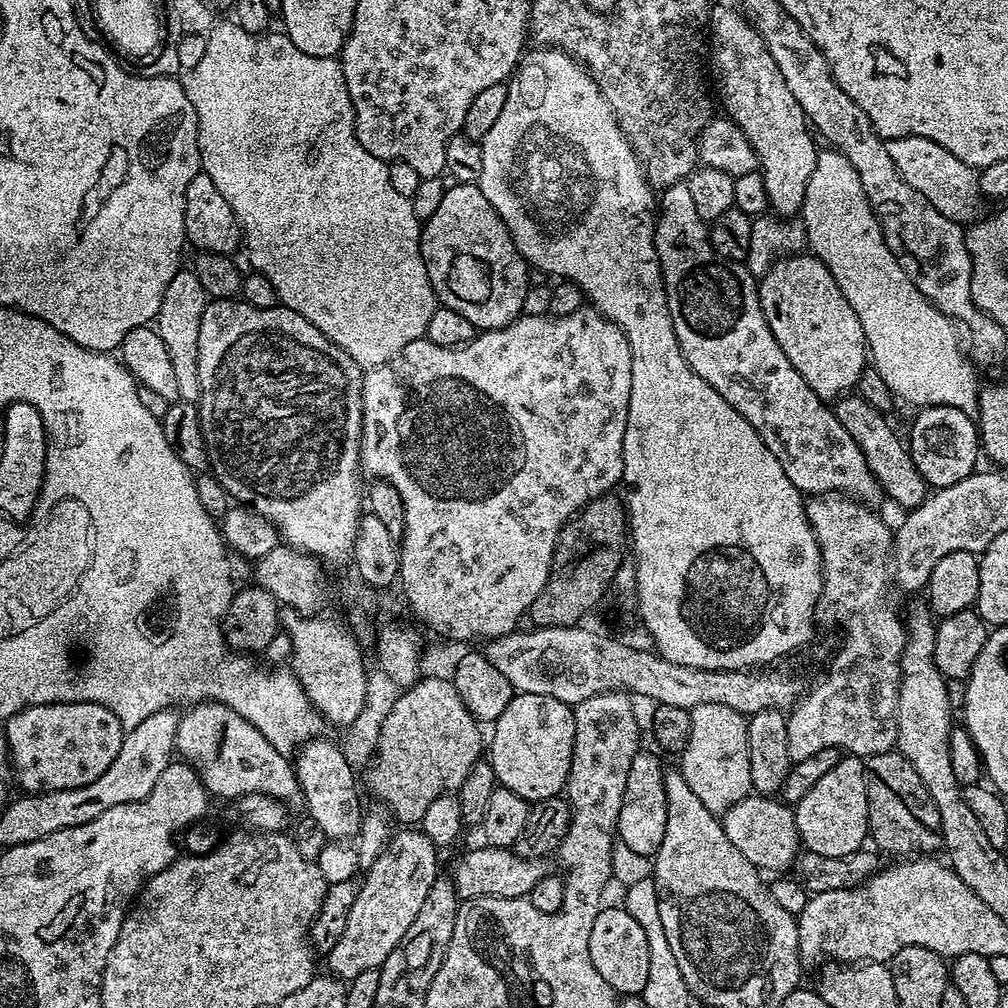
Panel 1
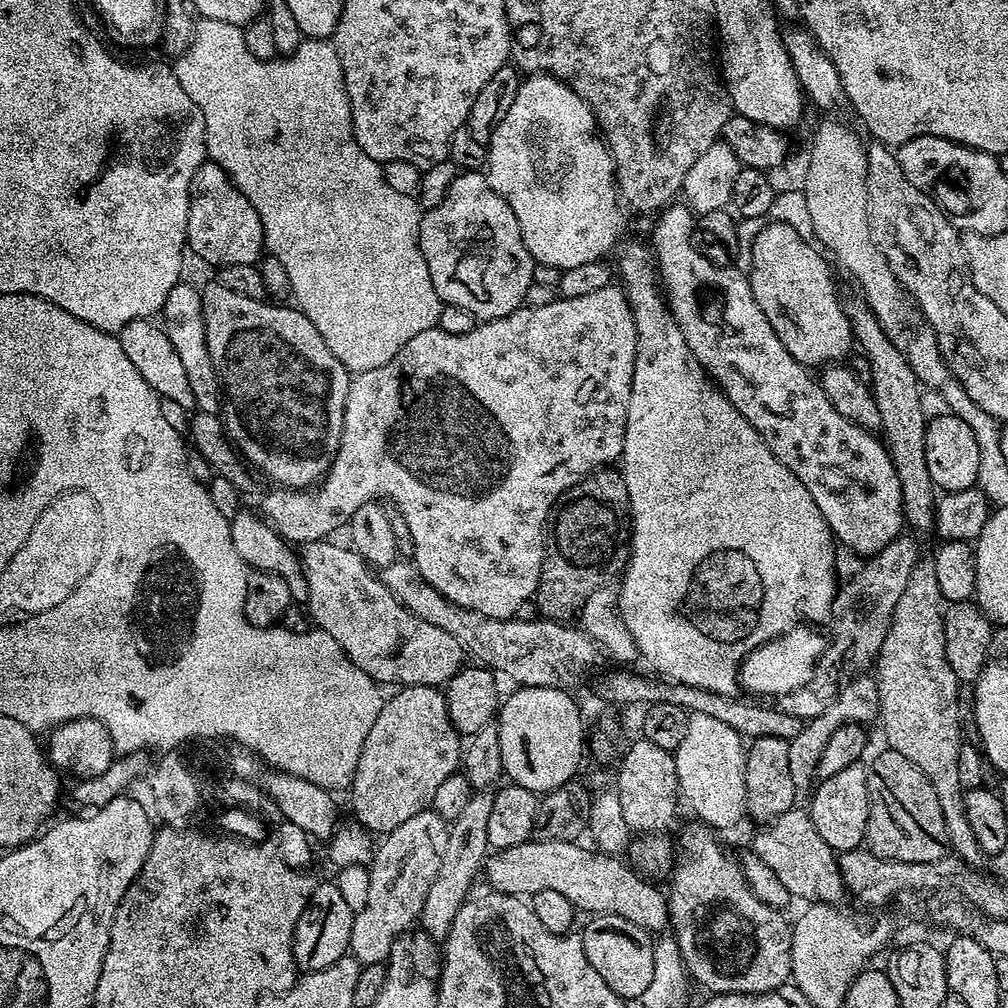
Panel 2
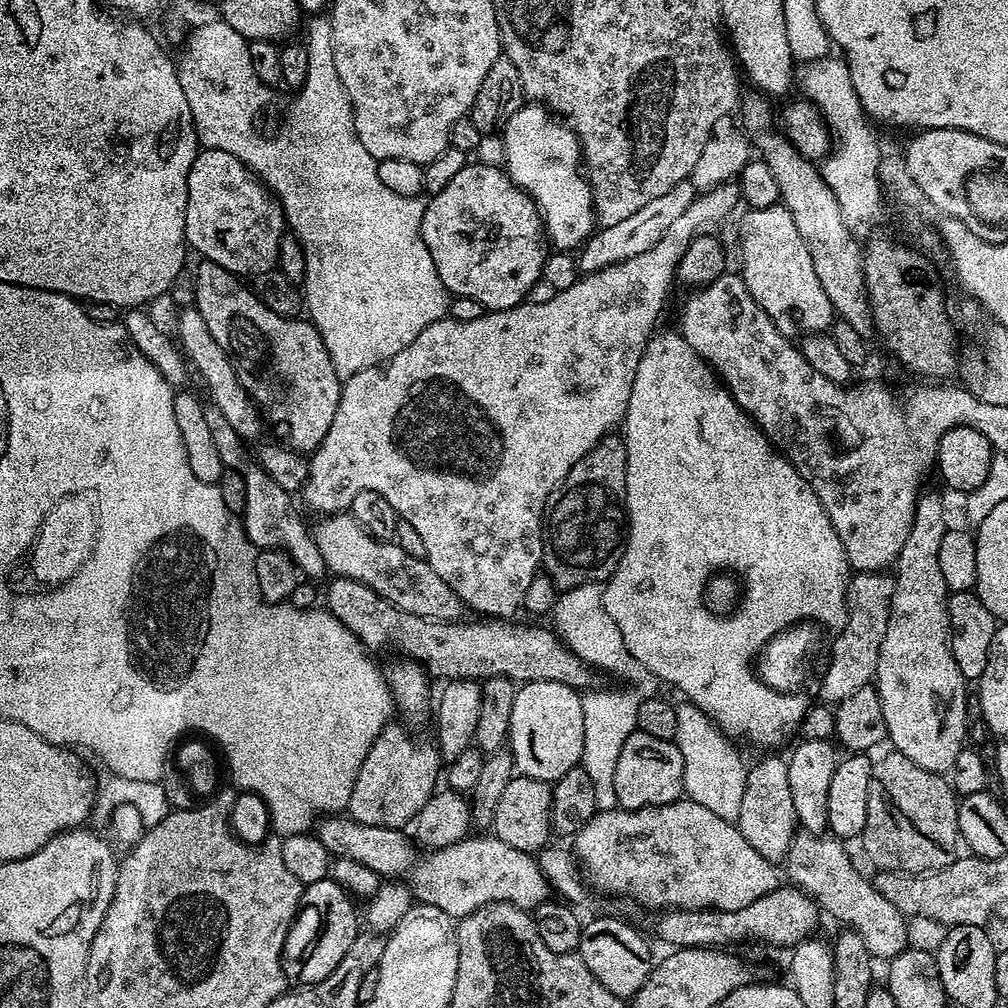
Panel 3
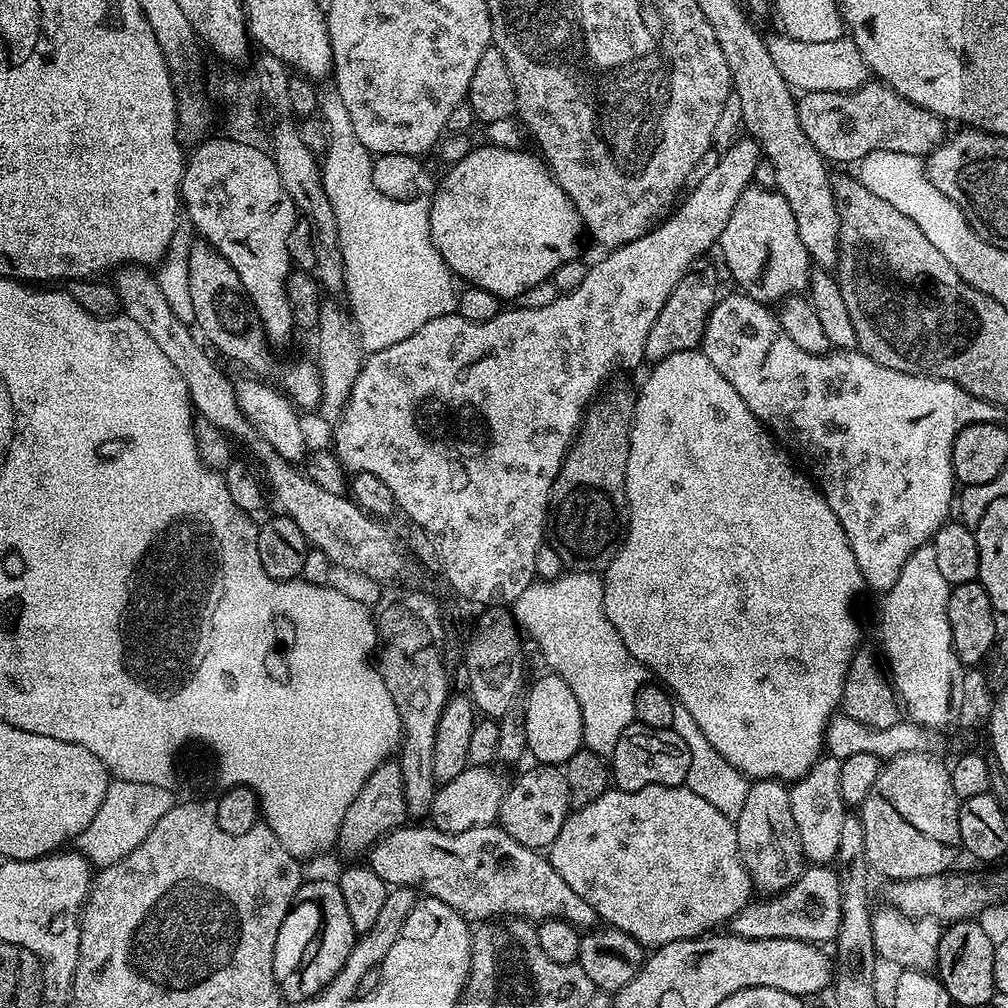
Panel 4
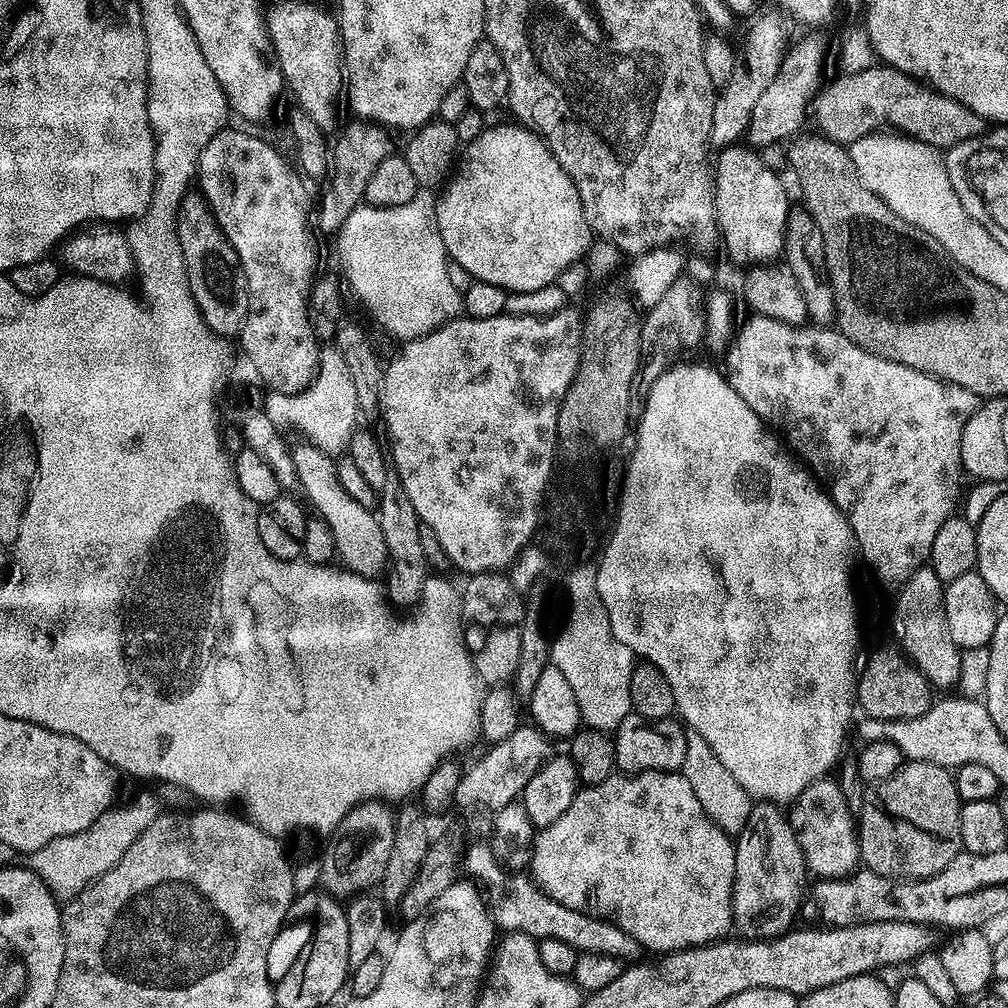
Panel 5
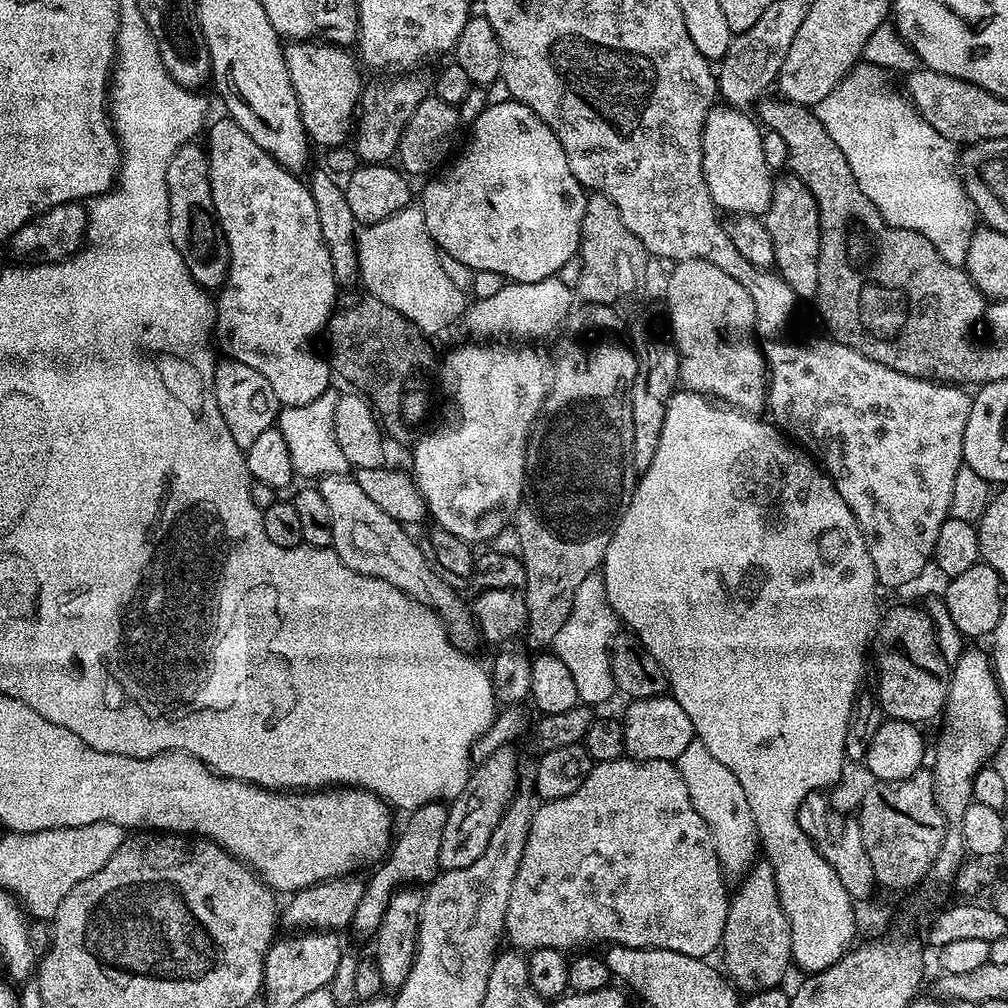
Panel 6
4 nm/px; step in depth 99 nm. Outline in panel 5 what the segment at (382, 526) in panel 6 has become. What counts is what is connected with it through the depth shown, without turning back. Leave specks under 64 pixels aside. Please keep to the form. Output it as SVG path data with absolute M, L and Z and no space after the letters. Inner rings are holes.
M300 442L300 445L292 448L292 461L299 487L304 487L304 492L308 495L307 503L316 507L316 514L328 523L334 534L339 559L344 559L343 563L359 576L368 576L368 568L376 568L380 563L385 563L386 549L377 513L360 505L343 489L333 457L318 450L313 444Z

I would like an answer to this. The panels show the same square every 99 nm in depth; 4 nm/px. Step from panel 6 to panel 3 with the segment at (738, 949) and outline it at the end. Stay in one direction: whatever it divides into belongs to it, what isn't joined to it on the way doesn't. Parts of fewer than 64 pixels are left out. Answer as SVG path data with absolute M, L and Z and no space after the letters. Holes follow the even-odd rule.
M764 754L756 765L748 768L746 790L742 790L742 810L734 822L742 838L762 854L762 858L780 862L787 857L798 831L794 797L790 794L790 774L787 759L780 754Z

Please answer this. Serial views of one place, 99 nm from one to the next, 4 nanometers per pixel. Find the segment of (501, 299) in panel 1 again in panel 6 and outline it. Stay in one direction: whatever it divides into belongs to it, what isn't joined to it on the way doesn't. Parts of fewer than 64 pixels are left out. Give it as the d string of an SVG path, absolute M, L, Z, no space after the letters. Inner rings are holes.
M511 98L503 99L497 104L496 101L489 103L488 107L483 108L471 121L472 144L465 146L464 160L458 161L445 176L437 175L432 178L437 178L437 180L429 179L427 181L429 184L424 188L424 201L422 201L426 230L430 234L430 238L436 243L437 249L449 261L465 264L474 273L490 270L504 276L505 281L508 282L538 282L542 278L557 275L559 269L573 263L574 257L579 253L582 218L588 196L584 185L578 182L578 178L574 178L574 174L570 170L570 162L566 162L566 150L562 150L562 142L558 142L554 130L550 130L550 126L546 126L546 122L542 122L542 118L538 118L538 114L534 114L534 110L530 106L519 104L517 100Z

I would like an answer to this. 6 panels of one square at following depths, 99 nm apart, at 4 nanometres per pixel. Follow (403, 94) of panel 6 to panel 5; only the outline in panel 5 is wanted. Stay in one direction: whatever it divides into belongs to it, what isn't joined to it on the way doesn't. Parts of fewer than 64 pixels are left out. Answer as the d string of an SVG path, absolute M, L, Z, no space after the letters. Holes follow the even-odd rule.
M356 118L350 121L342 136L333 143L330 152L330 167L328 173L328 191L326 191L318 208L318 218L315 217L315 225L326 234L335 235L339 233L341 226L345 224L353 209L359 207L363 201L366 183L378 163L385 160L393 153L391 136L385 129L371 126L365 120Z

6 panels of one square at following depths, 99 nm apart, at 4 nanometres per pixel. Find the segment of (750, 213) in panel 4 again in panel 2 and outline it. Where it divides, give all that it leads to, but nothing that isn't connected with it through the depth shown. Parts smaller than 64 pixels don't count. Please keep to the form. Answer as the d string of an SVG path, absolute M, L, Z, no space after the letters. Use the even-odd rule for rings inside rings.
M768 222L758 238L754 238L752 266L746 272L758 310L766 314L782 346L805 366L827 366L843 361L854 348L852 327L844 312L842 296L836 293L829 261L826 256L824 261L823 255L825 253L815 243L803 240L794 226Z

